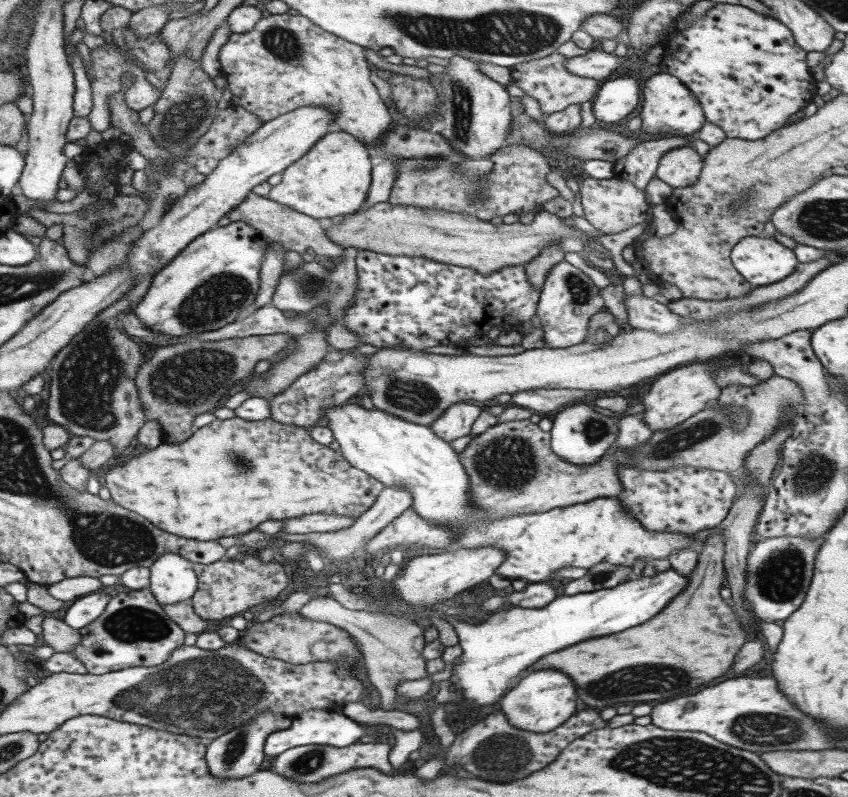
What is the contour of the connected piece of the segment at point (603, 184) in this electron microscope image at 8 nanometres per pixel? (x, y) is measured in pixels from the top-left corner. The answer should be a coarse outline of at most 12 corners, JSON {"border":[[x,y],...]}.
{"border":[[617,178],[580,180],[584,218],[603,235],[651,222],[644,193]]}

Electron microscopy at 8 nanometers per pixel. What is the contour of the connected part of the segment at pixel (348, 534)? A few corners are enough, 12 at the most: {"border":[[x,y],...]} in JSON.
{"border":[[400,486],[384,487],[346,529],[285,533],[325,562],[349,558],[411,506]]}

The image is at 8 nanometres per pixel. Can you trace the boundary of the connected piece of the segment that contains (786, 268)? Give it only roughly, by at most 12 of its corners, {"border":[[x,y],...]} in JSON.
{"border":[[746,237],[729,262],[754,287],[782,281],[798,263],[770,238]]}

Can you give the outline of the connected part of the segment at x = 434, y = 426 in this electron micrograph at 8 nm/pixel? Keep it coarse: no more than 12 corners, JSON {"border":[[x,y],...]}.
{"border":[[456,402],[430,424],[445,442],[467,436],[481,411]]}

